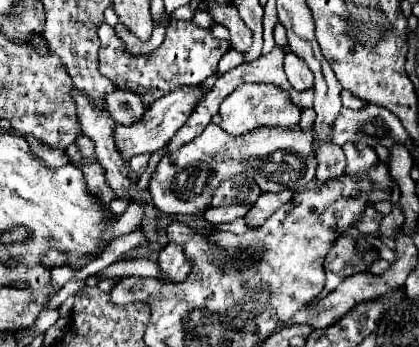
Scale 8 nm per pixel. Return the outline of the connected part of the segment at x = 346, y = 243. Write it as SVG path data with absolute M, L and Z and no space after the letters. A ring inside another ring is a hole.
M340 237L338 243L330 249L330 255L325 258L324 271L326 281L324 289L318 297L310 300L308 305L318 302L338 287L343 279L366 271L372 261L376 261L380 255L378 251L372 251L368 255L356 255L354 251L354 237Z

